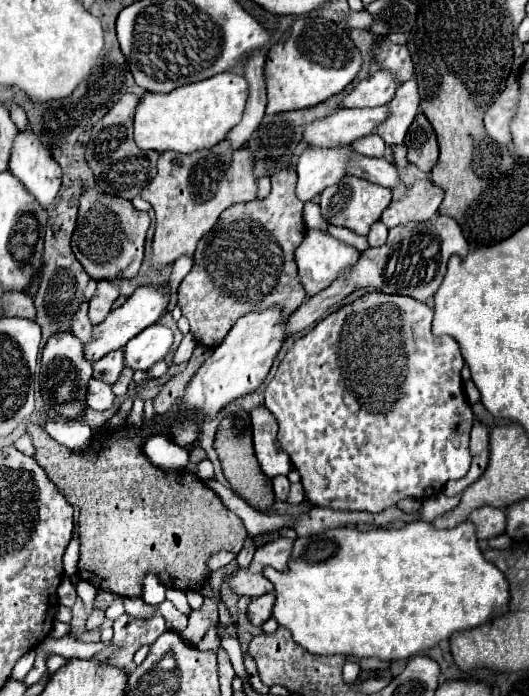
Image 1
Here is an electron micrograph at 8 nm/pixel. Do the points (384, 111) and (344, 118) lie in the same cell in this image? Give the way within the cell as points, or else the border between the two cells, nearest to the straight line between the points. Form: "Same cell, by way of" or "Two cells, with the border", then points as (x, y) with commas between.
Same cell, by way of (364, 116)

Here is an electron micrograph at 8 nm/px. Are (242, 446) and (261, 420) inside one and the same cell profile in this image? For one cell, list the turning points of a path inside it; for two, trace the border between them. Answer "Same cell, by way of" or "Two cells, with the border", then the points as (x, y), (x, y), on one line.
Two cells, with the border (250, 413), (255, 455), (260, 463), (262, 472), (271, 479)

